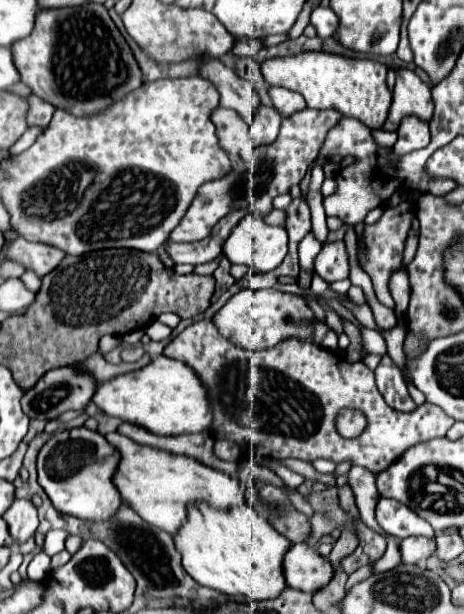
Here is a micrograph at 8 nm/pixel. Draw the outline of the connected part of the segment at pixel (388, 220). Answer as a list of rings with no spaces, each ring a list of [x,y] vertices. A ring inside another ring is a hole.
[[[403,201],[395,207],[387,208],[375,224],[365,225],[363,236],[357,240],[359,266],[371,276],[377,300],[381,304],[385,304],[387,308],[395,308],[395,302],[393,302],[391,292],[389,292],[389,278],[391,278],[393,272],[405,268],[405,264],[403,264],[403,246],[405,246],[407,232],[411,228],[411,220],[414,218],[416,218],[416,214],[412,204]]]

